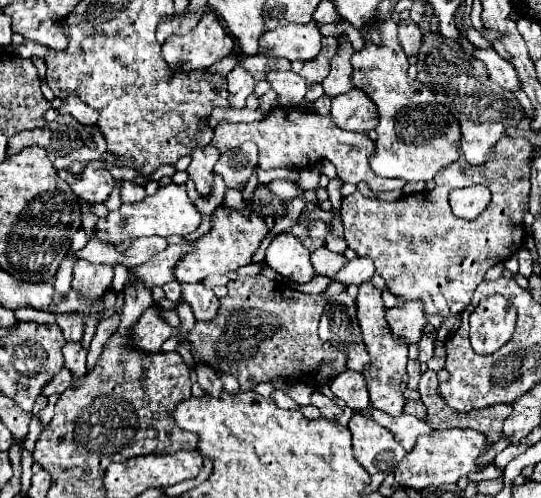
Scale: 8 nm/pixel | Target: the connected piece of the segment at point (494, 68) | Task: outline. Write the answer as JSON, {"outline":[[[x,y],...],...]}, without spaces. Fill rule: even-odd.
{"outline":[[[475,47],[473,55],[487,67],[487,73],[489,73],[489,79],[495,81],[497,85],[501,85],[503,89],[507,91],[517,91],[521,89],[521,83],[517,79],[517,73],[513,71],[513,65],[507,63],[505,59],[501,59],[493,47],[487,47],[487,49],[479,49]]]}

